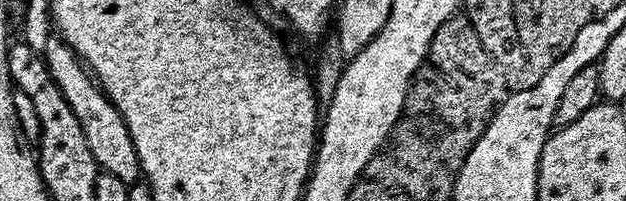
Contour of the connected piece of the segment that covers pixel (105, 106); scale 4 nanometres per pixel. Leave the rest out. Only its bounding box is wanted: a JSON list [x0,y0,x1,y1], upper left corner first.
[43,36,142,184]

